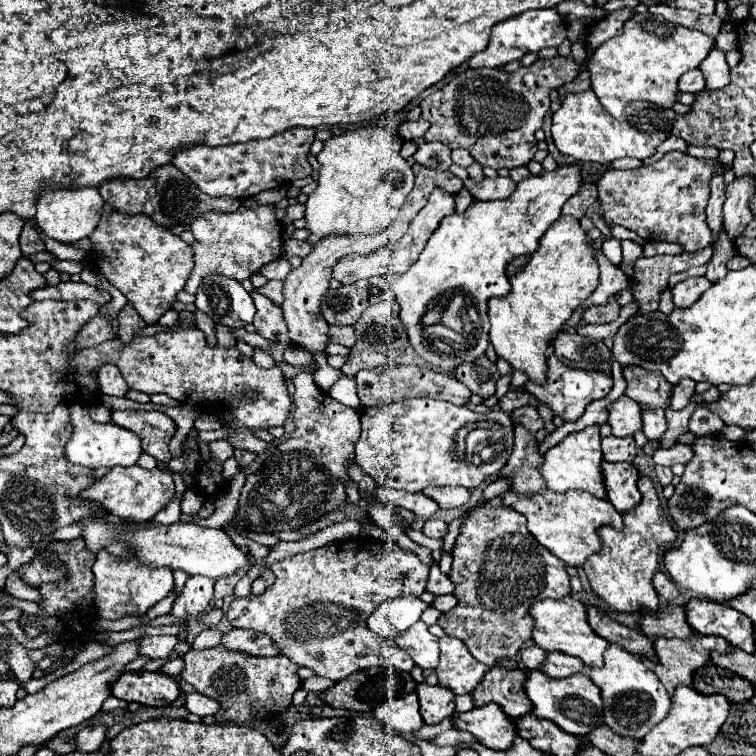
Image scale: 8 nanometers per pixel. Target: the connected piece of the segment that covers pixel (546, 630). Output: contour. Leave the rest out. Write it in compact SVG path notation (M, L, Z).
M567 596L561 600L541 600L529 608L529 616L535 622L533 632L531 632L531 640L539 648L543 648L547 652L563 652L569 656L577 656L587 666L603 666L603 652L609 642L605 642L601 636L597 636L591 630L583 602L579 602L573 596Z

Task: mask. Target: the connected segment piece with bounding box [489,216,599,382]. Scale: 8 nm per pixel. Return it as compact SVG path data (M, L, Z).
M561 216L543 234L539 250L531 260L509 278L511 292L507 296L489 298L491 344L497 356L505 358L513 368L529 374L529 380L545 382L547 350L551 338L569 320L573 310L585 302L587 296L599 286L599 266L587 244L587 234L581 230L579 220Z

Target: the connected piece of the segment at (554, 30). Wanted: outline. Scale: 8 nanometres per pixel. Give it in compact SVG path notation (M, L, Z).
M555 8L523 12L521 16L513 16L509 20L499 22L491 30L487 48L469 60L469 68L499 68L513 60L521 60L527 52L539 52L541 48L547 48L547 46L559 46L565 40L565 36L567 36L565 20L559 16Z

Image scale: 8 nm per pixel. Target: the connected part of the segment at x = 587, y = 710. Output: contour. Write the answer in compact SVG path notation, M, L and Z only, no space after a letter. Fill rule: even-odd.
M529 670L527 680L523 684L527 698L533 704L531 714L537 718L547 718L555 722L563 732L573 734L573 736L587 736L589 730L597 728L603 724L603 706L601 706L601 692L597 686L591 682L589 676L573 674L569 678L549 678L541 670Z

